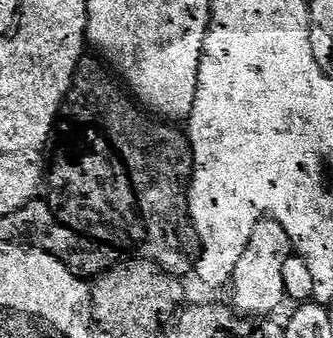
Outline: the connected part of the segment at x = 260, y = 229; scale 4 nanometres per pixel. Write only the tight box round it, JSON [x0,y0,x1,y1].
[233,219,291,319]

